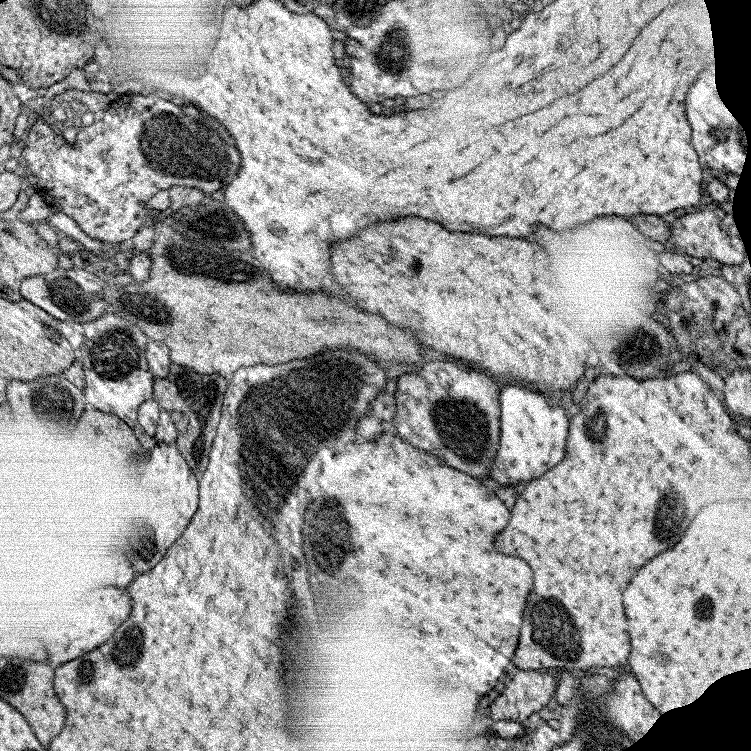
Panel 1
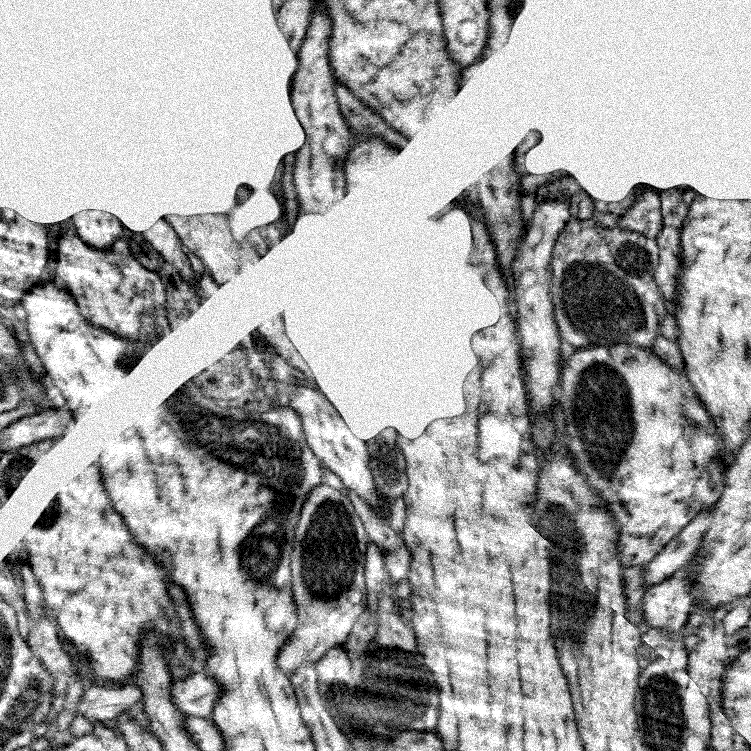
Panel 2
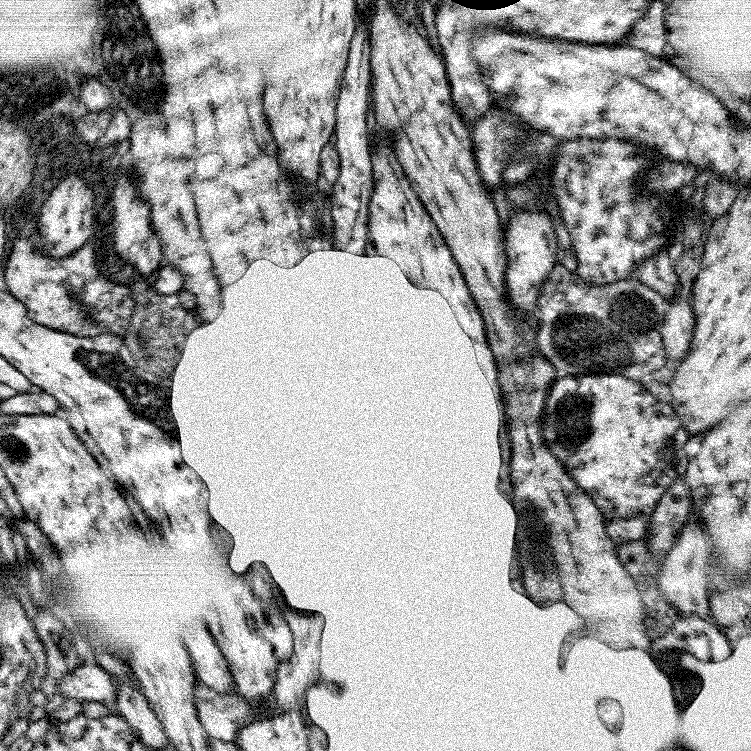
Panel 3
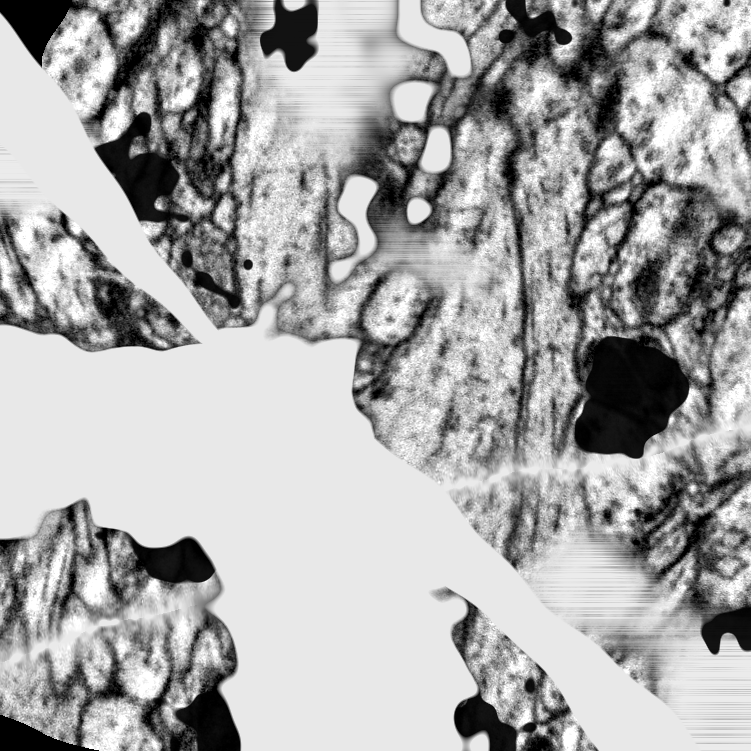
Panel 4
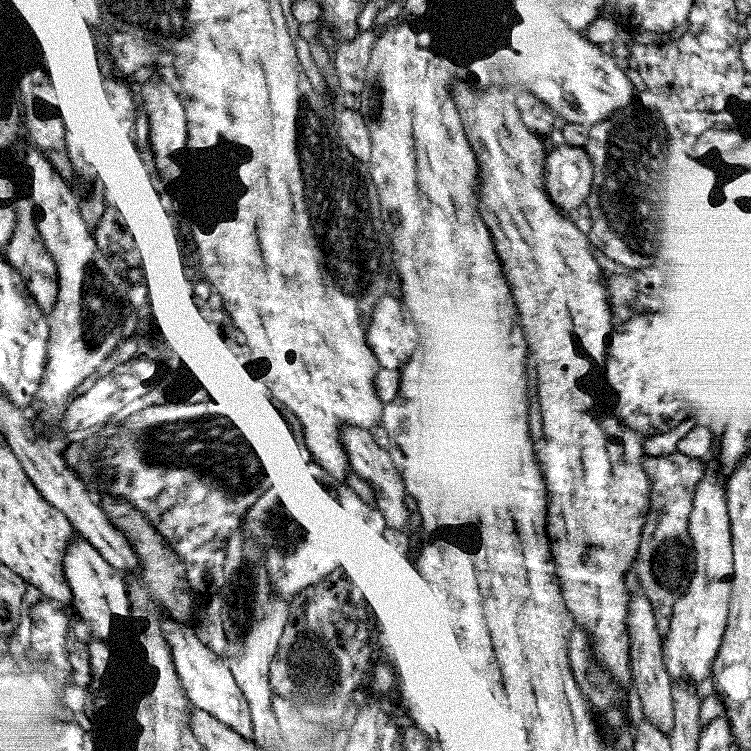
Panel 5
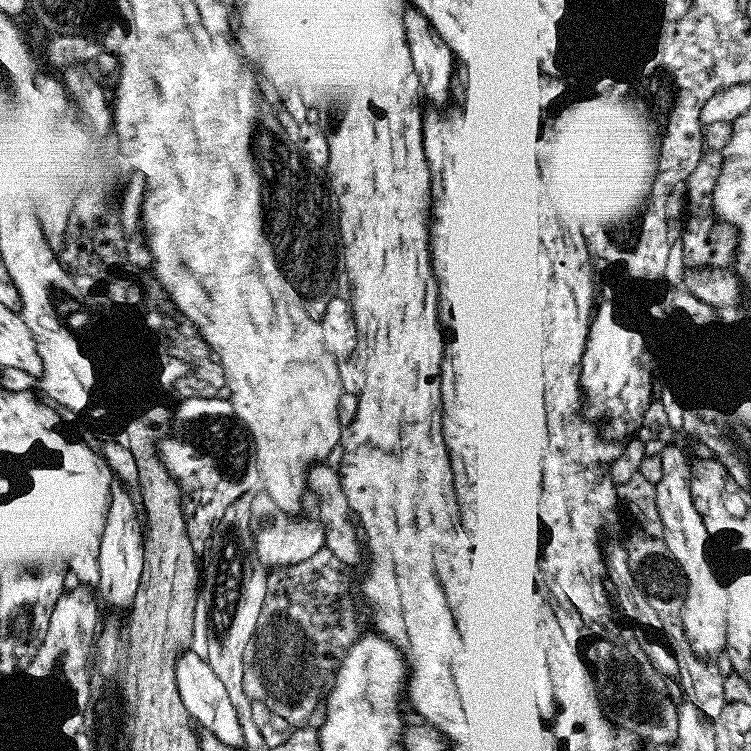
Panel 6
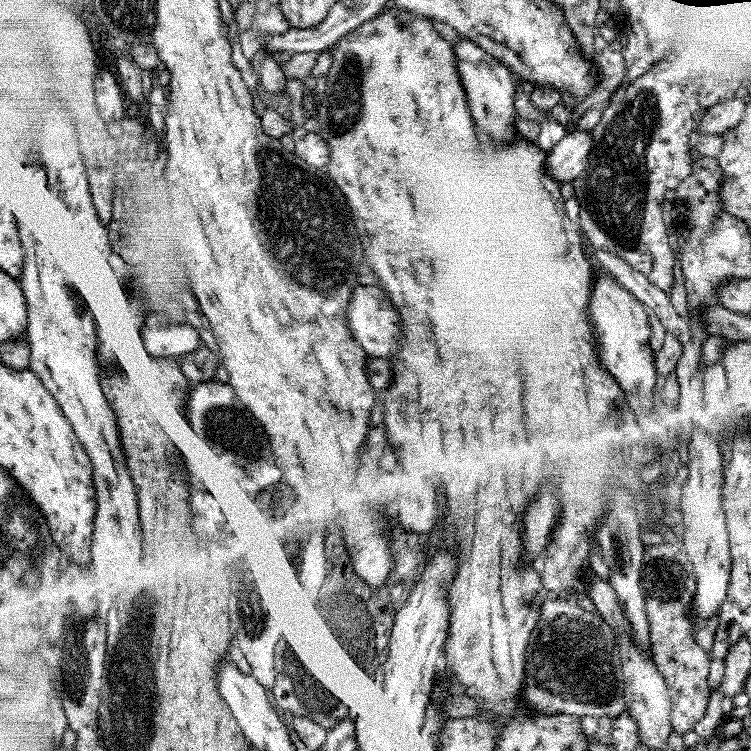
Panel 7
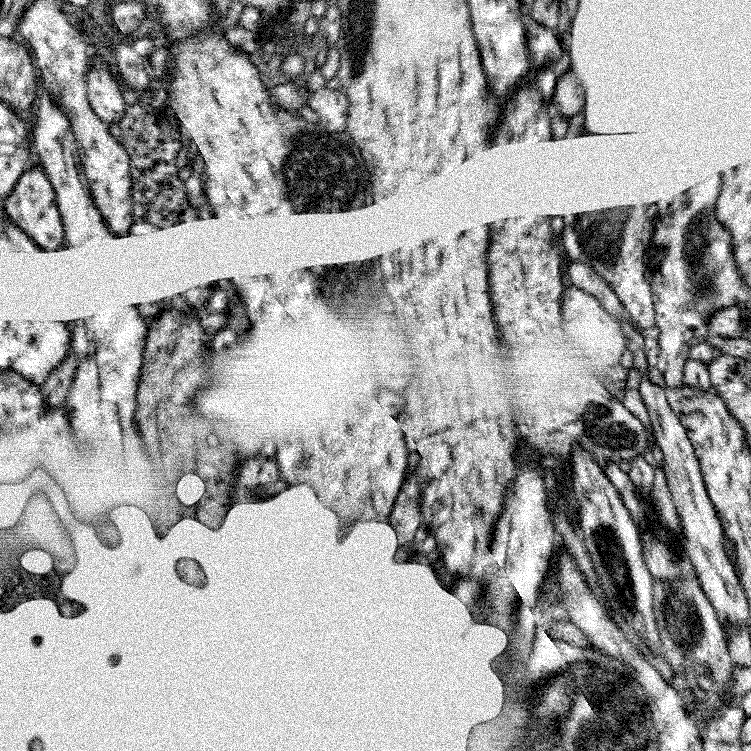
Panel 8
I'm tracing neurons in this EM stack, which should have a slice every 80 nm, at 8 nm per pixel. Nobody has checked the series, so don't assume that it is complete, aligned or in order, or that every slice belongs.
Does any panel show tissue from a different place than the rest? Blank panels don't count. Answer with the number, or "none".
1

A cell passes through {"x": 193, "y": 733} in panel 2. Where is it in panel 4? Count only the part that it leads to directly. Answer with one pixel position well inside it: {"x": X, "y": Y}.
{"x": 96, "y": 664}

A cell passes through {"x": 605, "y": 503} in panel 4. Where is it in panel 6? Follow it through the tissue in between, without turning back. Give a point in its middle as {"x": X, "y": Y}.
{"x": 618, "y": 387}

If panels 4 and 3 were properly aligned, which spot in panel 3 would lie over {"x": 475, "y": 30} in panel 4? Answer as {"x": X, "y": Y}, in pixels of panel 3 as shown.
{"x": 350, "y": 32}

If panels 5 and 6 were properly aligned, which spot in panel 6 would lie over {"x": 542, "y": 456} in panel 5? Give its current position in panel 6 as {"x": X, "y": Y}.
{"x": 454, "y": 465}

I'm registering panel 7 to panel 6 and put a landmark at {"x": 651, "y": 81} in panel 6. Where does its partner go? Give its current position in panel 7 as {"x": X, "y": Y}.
{"x": 635, "y": 104}

